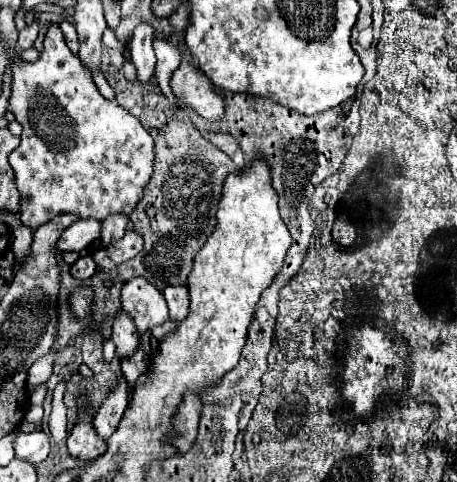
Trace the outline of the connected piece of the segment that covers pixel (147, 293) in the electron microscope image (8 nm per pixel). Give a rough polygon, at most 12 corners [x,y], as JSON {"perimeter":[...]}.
{"perimeter":[[145,278],[123,284],[121,304],[139,336],[169,320],[163,294]]}

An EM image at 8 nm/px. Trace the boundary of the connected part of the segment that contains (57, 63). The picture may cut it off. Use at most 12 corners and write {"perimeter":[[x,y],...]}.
{"perimeter":[[50,22],[9,56],[21,222],[131,214],[153,138]]}

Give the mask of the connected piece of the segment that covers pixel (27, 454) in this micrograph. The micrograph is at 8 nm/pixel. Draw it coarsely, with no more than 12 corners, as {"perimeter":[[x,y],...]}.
{"perimeter":[[45,432],[21,434],[15,452],[39,464],[49,454]]}

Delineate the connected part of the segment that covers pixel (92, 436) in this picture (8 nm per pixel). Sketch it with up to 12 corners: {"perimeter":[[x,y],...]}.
{"perimeter":[[87,410],[85,422],[71,430],[69,454],[97,458],[107,444],[95,434]]}

